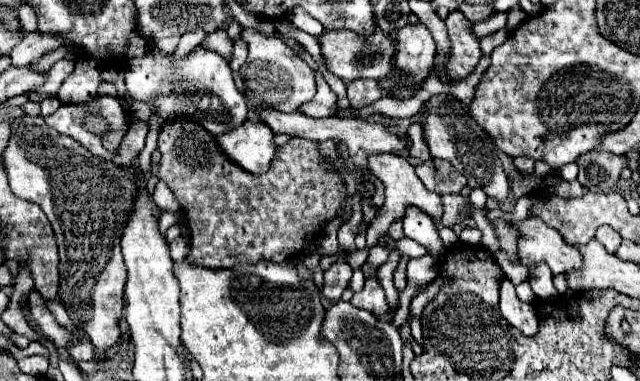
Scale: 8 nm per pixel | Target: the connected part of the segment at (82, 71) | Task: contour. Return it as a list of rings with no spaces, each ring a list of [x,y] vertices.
[[[83,57],[77,61],[75,71],[63,81],[57,99],[61,103],[81,103],[81,101],[89,101],[89,97],[93,97],[93,93],[97,91],[97,87],[101,85],[101,67],[99,67],[99,59],[97,57]]]

